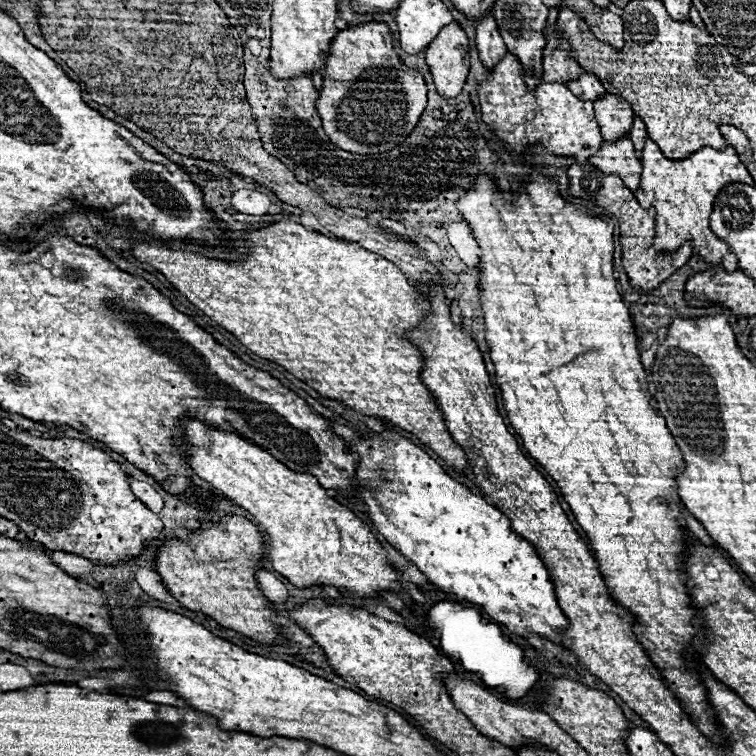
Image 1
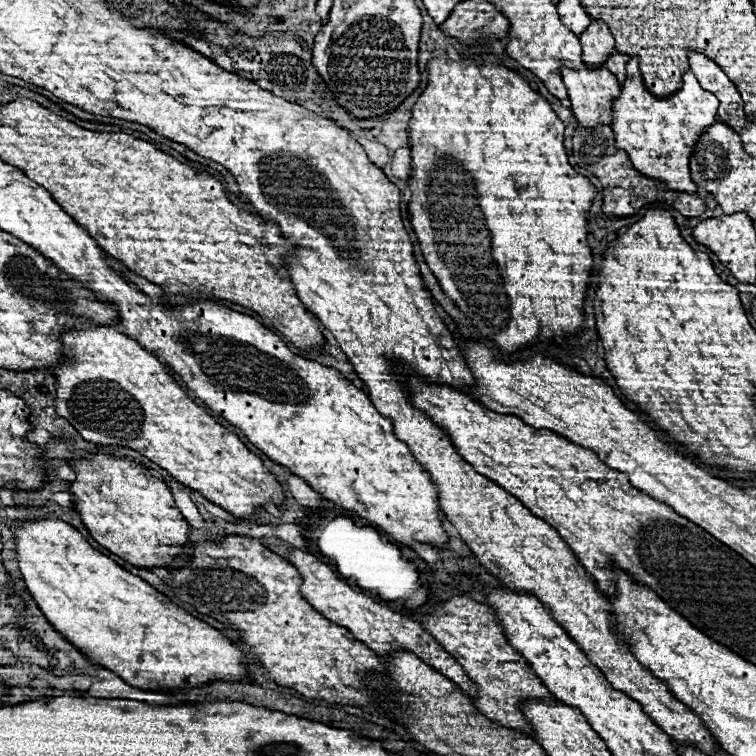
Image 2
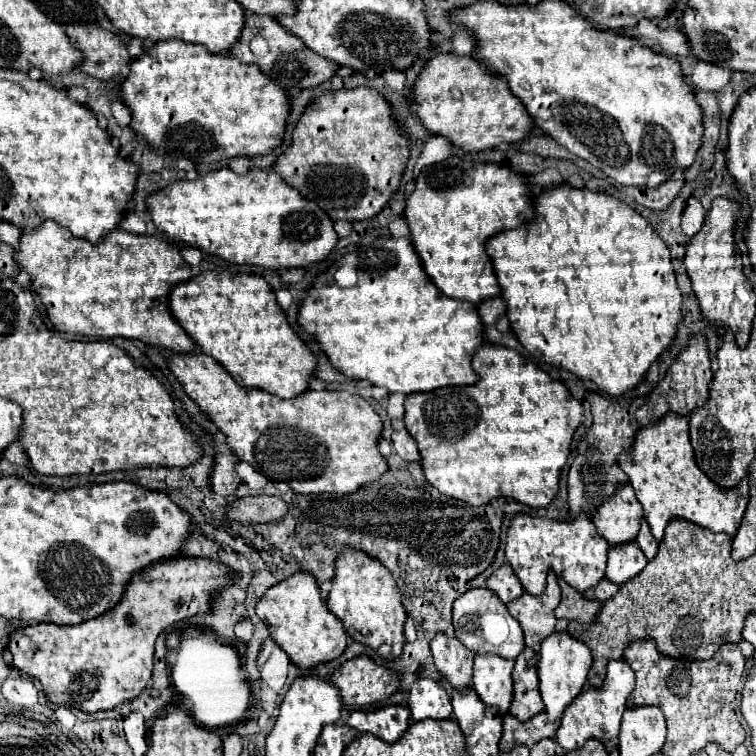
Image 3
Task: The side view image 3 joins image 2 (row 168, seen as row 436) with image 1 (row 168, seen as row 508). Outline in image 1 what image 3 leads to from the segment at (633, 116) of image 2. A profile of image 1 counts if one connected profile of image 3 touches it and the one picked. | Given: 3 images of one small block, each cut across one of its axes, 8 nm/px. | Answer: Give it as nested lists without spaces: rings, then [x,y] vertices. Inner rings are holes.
[[[648,138],[642,150],[642,164],[644,170],[640,190],[636,190],[636,200],[640,200],[642,208],[656,210],[654,250],[674,252],[678,250],[678,246],[682,246],[682,242],[692,242],[696,256],[700,256],[704,262],[712,266],[720,264],[722,258],[728,254],[728,246],[718,236],[714,236],[714,232],[708,226],[714,198],[718,196],[718,190],[722,190],[722,186],[728,186],[730,182],[755,185],[744,164],[738,160],[734,148],[728,146],[726,150],[718,152],[706,146],[696,154],[688,156],[686,160],[668,160],[660,152],[660,148]]]

